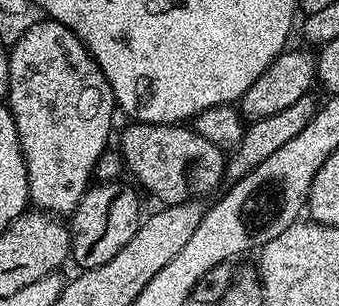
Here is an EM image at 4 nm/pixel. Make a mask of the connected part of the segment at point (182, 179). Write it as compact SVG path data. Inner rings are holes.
M153 123L128 124L128 129L124 131L123 138L117 146L121 154L126 172L132 173L136 177L134 180L140 186L144 185L153 196L163 205L176 205L186 201L206 198L206 193L211 193L222 182L225 177L225 153L224 150L217 148L209 139L197 135L194 128L186 124L178 125L154 125Z

